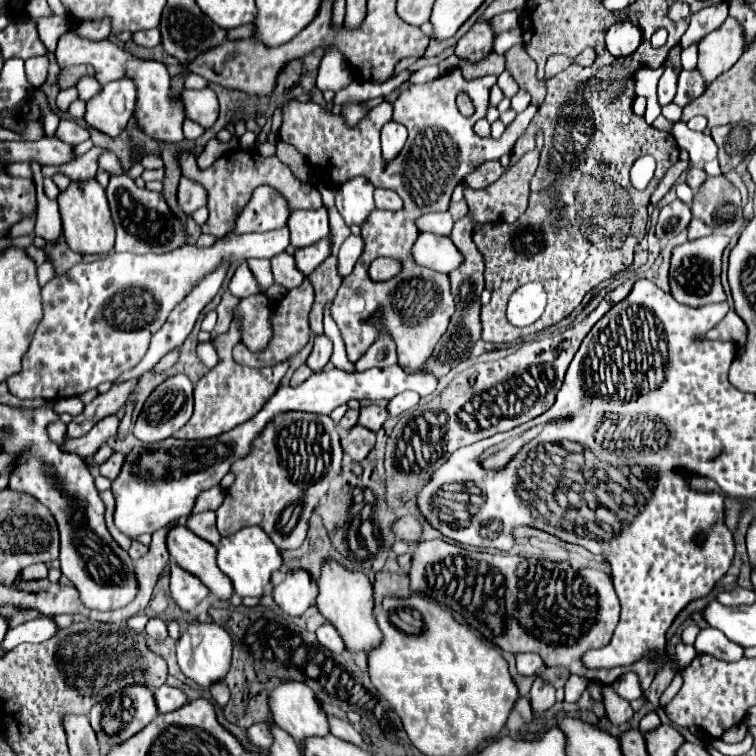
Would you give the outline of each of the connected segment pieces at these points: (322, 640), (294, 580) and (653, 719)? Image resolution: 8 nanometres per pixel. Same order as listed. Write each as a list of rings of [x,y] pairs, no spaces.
[[[322,624],[318,630],[316,630],[316,637],[318,642],[324,648],[330,650],[330,652],[342,652],[344,650],[344,642],[340,638],[340,634],[336,632],[336,628],[332,624]]]
[[[294,570],[286,574],[286,580],[274,586],[274,602],[290,616],[302,616],[318,596],[318,584],[306,570]]]
[[[650,712],[650,714],[646,714],[646,716],[642,718],[642,722],[640,722],[640,732],[646,734],[646,732],[650,732],[650,730],[656,730],[656,726],[660,726],[660,718],[658,718],[656,712]]]

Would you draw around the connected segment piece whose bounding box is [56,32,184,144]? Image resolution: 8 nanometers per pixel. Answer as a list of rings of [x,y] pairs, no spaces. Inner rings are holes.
[[[66,32],[58,40],[56,48],[56,62],[58,66],[72,66],[72,64],[92,64],[96,70],[96,80],[100,84],[112,82],[116,78],[130,78],[136,84],[136,104],[134,104],[134,120],[136,126],[144,130],[146,136],[158,142],[174,144],[184,140],[182,136],[182,120],[184,120],[184,108],[182,102],[170,100],[170,74],[162,62],[156,60],[144,60],[136,58],[128,50],[124,50],[114,40],[100,40],[92,42],[86,38],[80,38],[72,32]]]

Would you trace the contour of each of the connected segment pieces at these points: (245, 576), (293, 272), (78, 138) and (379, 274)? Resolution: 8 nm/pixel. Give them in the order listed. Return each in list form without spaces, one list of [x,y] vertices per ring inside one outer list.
[[[252,526],[238,530],[234,536],[222,538],[218,544],[218,566],[220,570],[232,580],[234,592],[238,596],[262,596],[264,586],[270,582],[270,576],[274,570],[282,566],[280,550],[274,546],[274,542],[264,534],[264,530]]]
[[[286,252],[274,256],[272,260],[272,274],[274,274],[274,284],[280,284],[284,288],[296,288],[300,280],[304,280],[304,274],[296,268],[294,258]]]
[[[62,118],[60,124],[58,124],[58,130],[56,130],[56,138],[62,140],[62,142],[66,142],[66,144],[76,146],[76,144],[88,140],[90,134],[88,134],[88,130],[86,130],[82,124],[78,124],[76,120]]]
[[[376,258],[370,264],[370,276],[374,280],[388,280],[392,276],[396,276],[400,272],[400,262],[392,260],[392,258]]]

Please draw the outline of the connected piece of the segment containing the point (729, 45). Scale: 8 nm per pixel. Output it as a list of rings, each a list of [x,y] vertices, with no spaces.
[[[726,18],[718,30],[700,40],[696,70],[702,74],[704,86],[732,68],[740,58],[740,46],[744,46],[744,38],[740,38],[740,26],[732,18]]]

